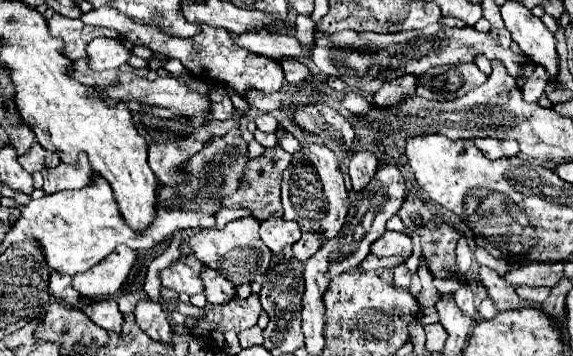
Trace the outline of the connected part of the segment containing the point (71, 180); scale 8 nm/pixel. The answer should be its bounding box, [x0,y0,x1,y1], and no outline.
[42,154,92,194]

